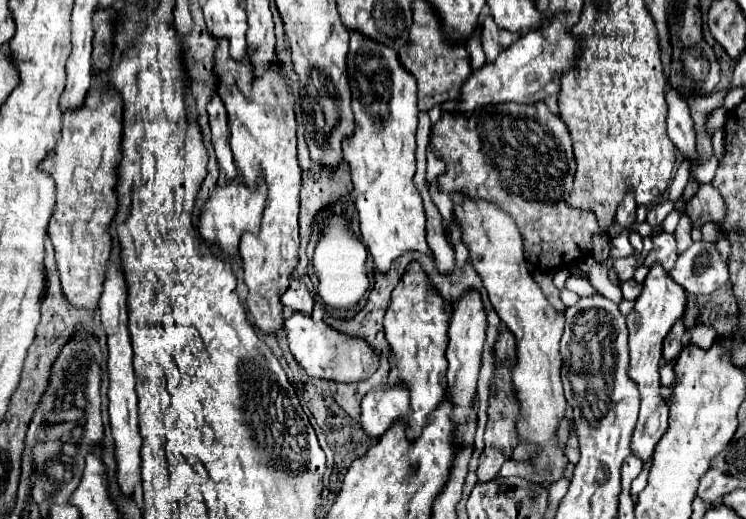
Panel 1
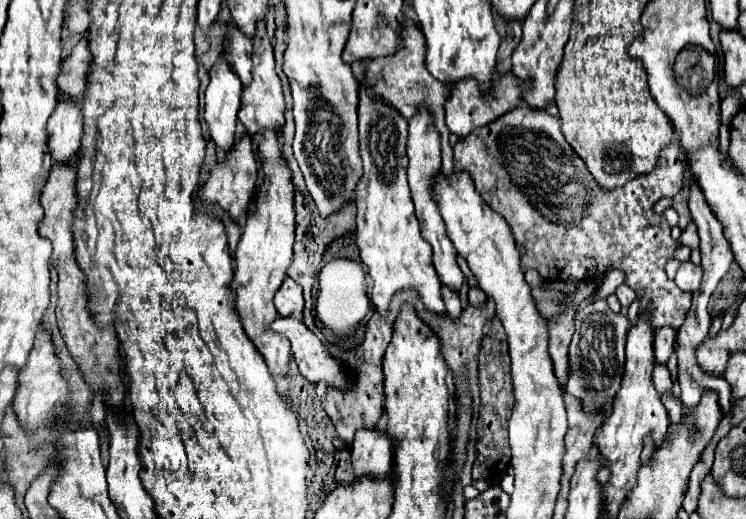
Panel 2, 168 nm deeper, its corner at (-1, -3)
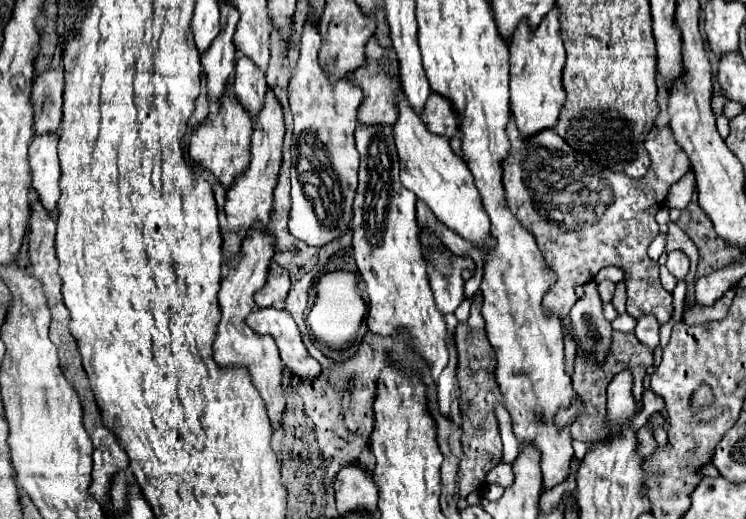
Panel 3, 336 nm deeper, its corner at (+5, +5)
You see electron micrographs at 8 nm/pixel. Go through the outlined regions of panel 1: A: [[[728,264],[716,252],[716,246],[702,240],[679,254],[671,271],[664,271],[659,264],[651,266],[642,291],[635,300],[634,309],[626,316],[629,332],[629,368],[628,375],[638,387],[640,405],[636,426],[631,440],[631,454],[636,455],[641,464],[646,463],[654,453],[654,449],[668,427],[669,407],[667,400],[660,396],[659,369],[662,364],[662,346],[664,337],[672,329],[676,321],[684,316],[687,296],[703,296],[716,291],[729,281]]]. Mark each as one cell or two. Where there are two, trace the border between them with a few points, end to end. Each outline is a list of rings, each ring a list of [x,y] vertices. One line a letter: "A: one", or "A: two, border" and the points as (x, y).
A: two, border (669, 272), (669, 275), (687, 295)

